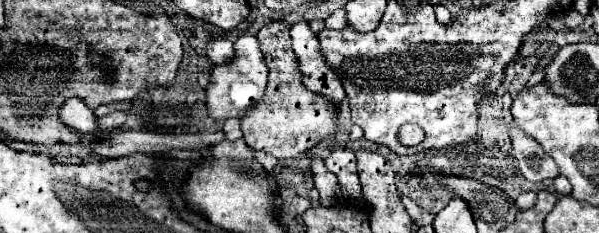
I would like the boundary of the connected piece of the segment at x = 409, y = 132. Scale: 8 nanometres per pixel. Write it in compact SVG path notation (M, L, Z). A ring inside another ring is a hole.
M408 123L401 127L399 139L402 145L415 146L420 144L424 138L424 131L418 125Z

